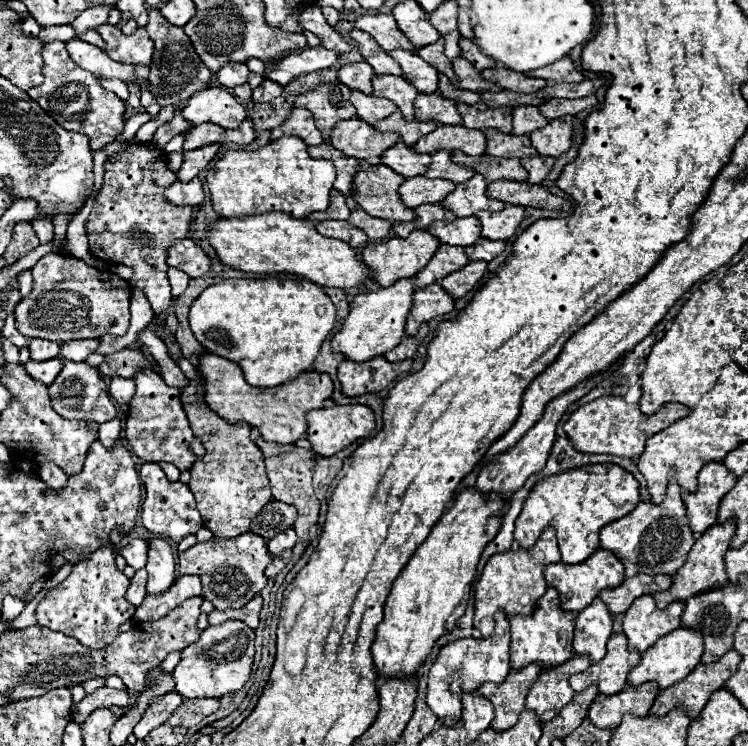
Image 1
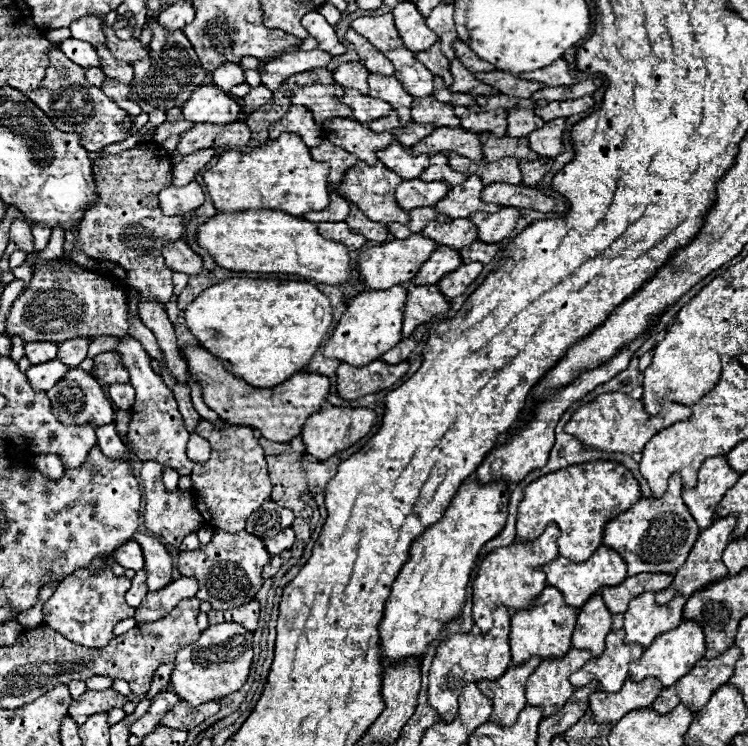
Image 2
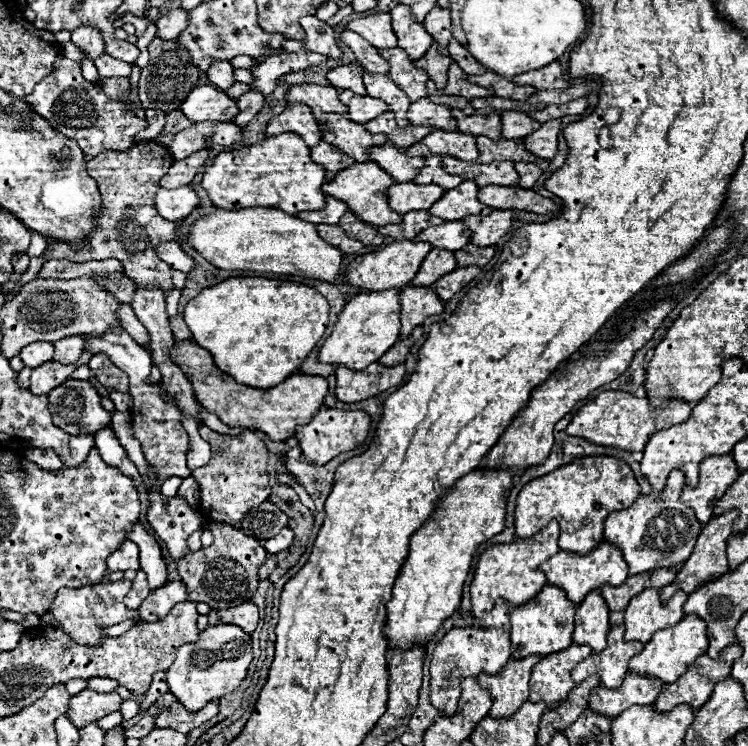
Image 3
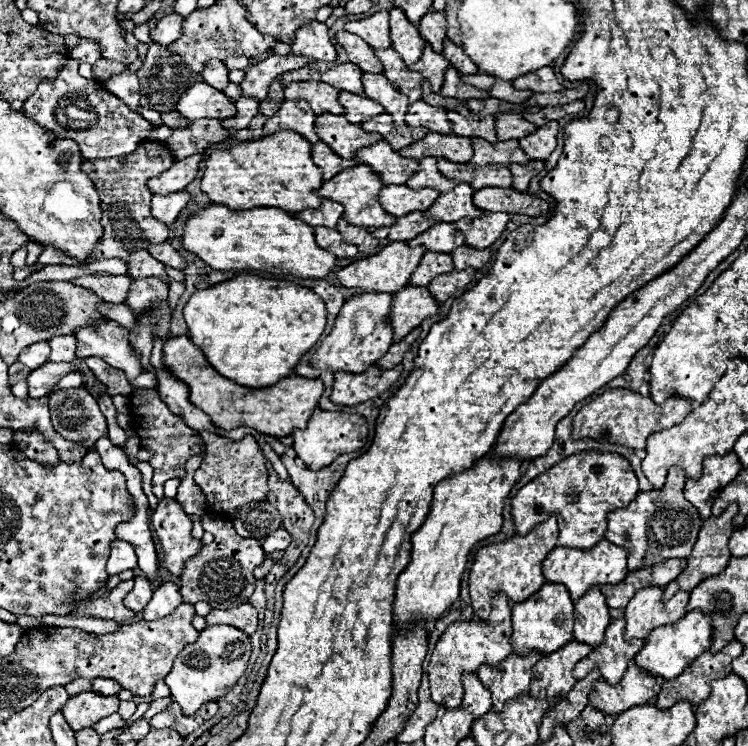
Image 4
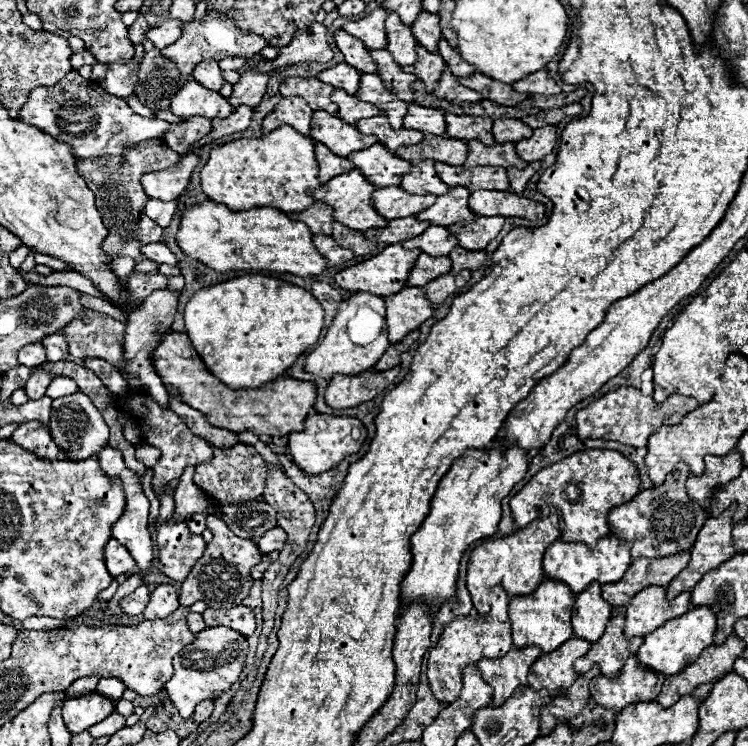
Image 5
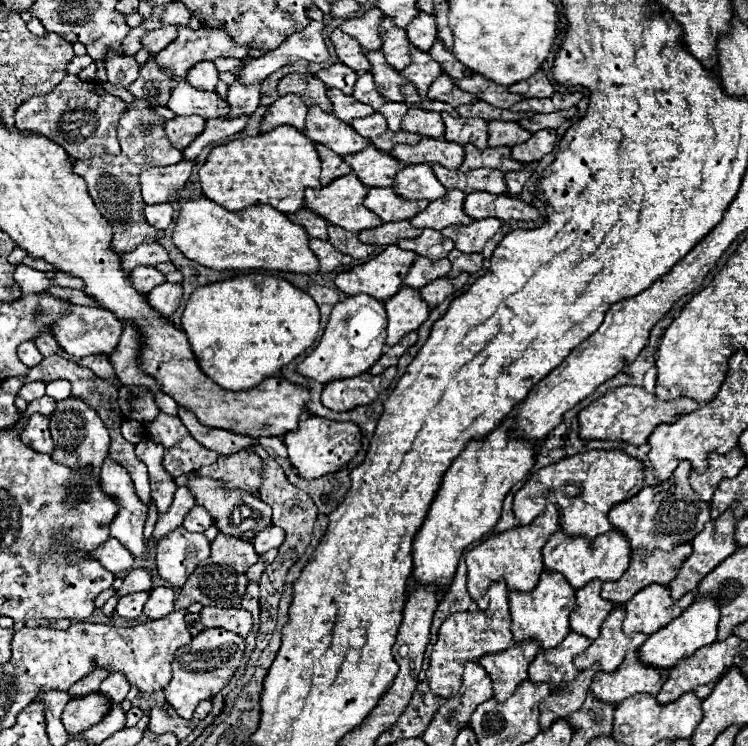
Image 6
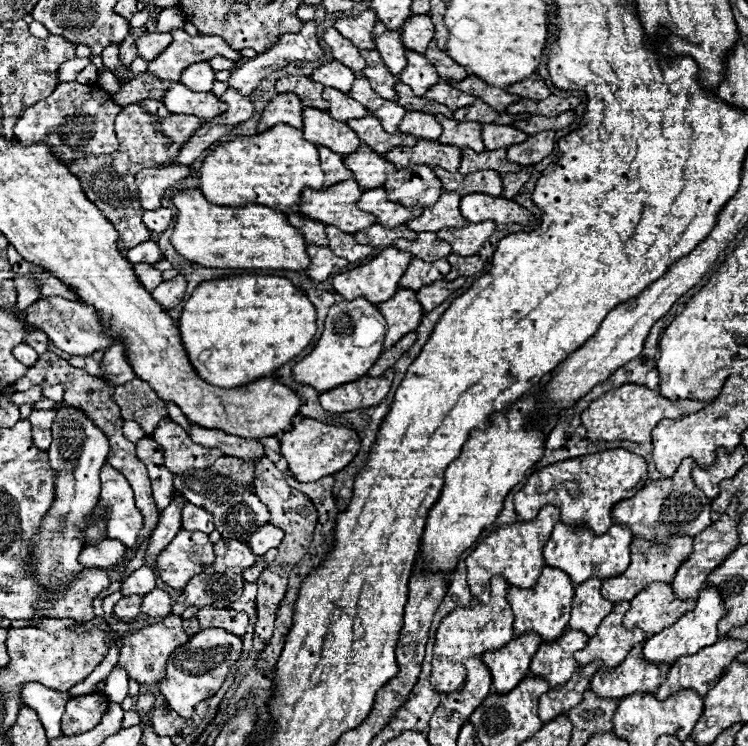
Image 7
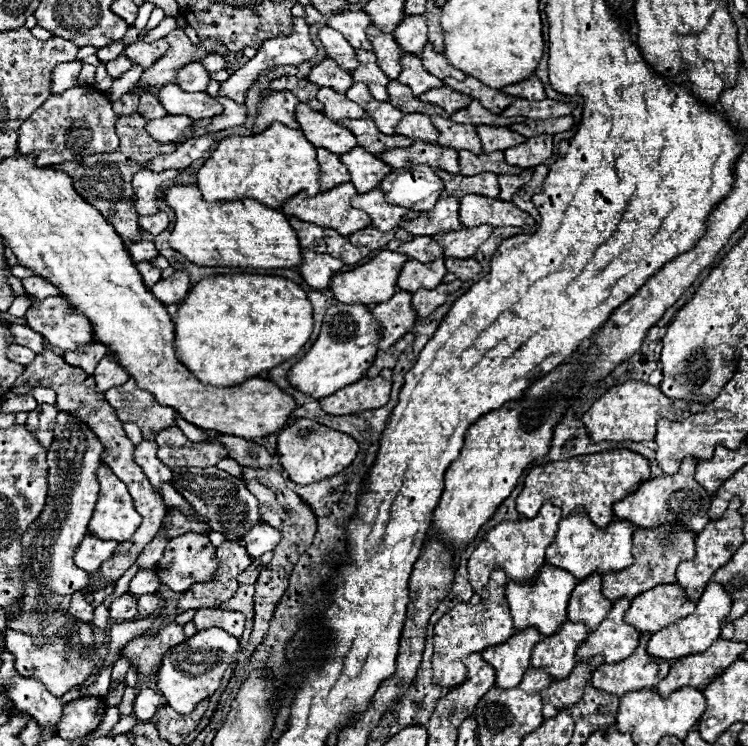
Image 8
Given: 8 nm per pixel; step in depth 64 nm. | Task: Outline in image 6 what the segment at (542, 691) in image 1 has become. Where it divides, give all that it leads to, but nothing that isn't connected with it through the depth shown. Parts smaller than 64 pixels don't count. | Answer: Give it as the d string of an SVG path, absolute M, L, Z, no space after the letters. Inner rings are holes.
M570 632L556 648L540 650L534 662L530 664L530 680L532 682L546 682L554 688L566 686L576 678L576 666L572 664L574 656L578 652L584 652L588 648L590 640Z

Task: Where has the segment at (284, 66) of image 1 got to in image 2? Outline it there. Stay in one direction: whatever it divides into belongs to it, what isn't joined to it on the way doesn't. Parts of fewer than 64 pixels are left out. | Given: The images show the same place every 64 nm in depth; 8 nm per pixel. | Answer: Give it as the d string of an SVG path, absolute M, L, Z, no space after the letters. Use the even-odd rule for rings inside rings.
M318 48L308 50L308 52L296 50L296 52L282 54L282 56L272 58L270 62L260 66L260 84L274 92L284 84L284 80L288 76L326 66L326 64L330 64L330 60L332 60L332 56L328 52L318 50Z

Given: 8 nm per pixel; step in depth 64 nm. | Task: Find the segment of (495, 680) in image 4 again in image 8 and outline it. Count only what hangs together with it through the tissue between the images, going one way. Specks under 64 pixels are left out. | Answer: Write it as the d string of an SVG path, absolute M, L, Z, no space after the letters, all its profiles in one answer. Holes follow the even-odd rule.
M526 628L514 632L514 636L510 636L504 644L484 648L482 658L494 666L498 688L514 688L520 684L530 666L532 648L540 640L542 634L536 628Z

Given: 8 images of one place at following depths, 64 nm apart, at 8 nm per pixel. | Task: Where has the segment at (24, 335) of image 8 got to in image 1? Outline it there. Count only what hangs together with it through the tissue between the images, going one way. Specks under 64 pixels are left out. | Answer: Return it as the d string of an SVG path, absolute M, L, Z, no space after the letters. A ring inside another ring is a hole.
M70 340L60 346L60 358L62 360L72 360L72 362L82 362L88 354L92 354L98 346L98 340Z

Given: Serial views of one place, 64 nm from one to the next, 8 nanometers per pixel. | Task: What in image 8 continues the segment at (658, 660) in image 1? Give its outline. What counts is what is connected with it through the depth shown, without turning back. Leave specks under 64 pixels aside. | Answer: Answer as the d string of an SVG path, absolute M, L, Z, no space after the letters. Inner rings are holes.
M710 582L706 586L706 592L702 594L702 598L696 602L696 610L692 614L688 614L686 618L682 618L678 622L672 622L672 624L664 626L662 630L658 630L656 634L652 634L650 644L648 644L648 654L674 662L682 656L706 652L720 638L720 626L728 618L730 608L732 608L732 600L730 600L730 594L724 590L724 586Z

